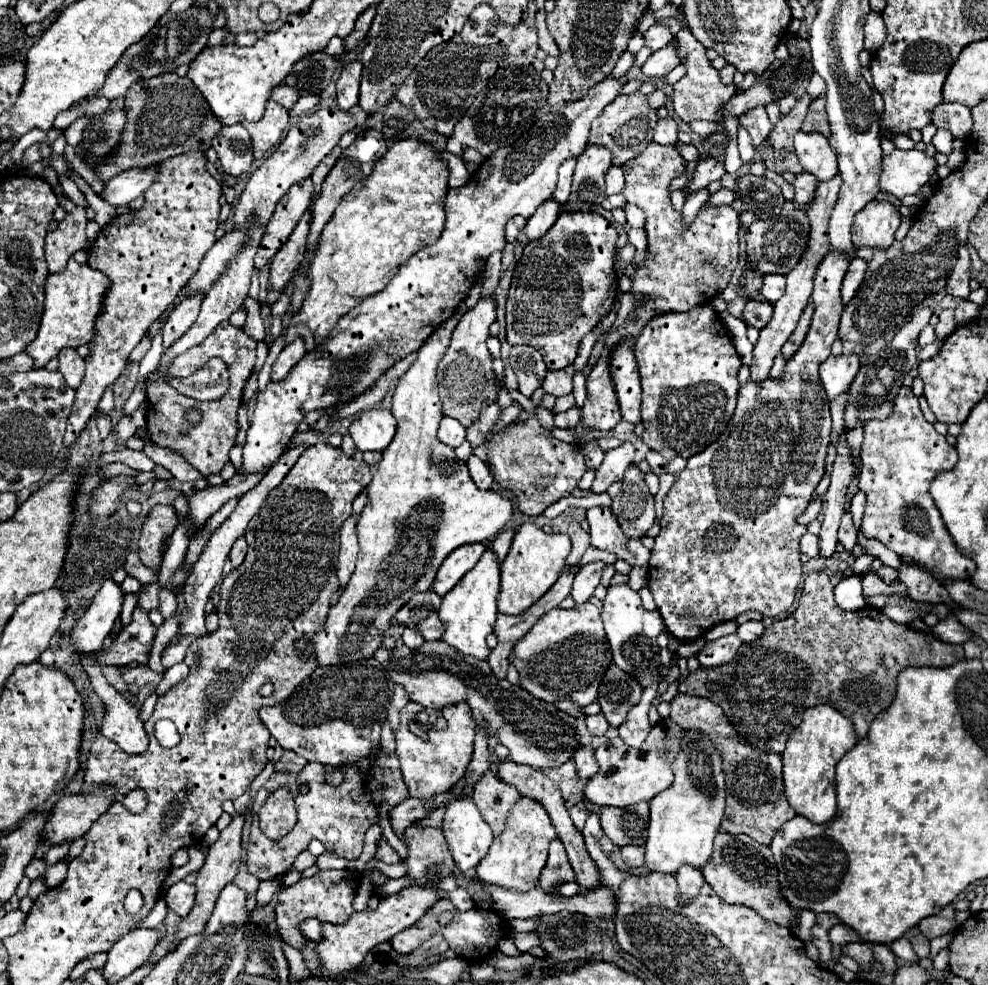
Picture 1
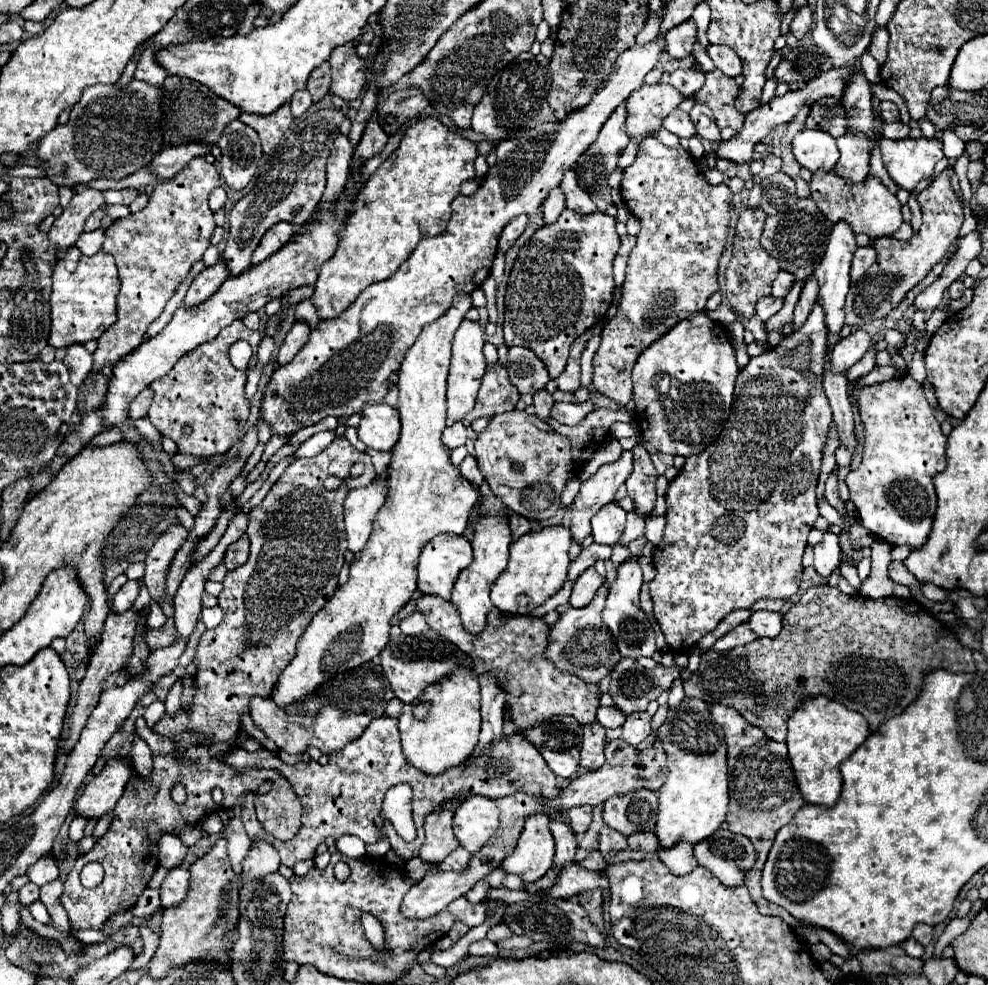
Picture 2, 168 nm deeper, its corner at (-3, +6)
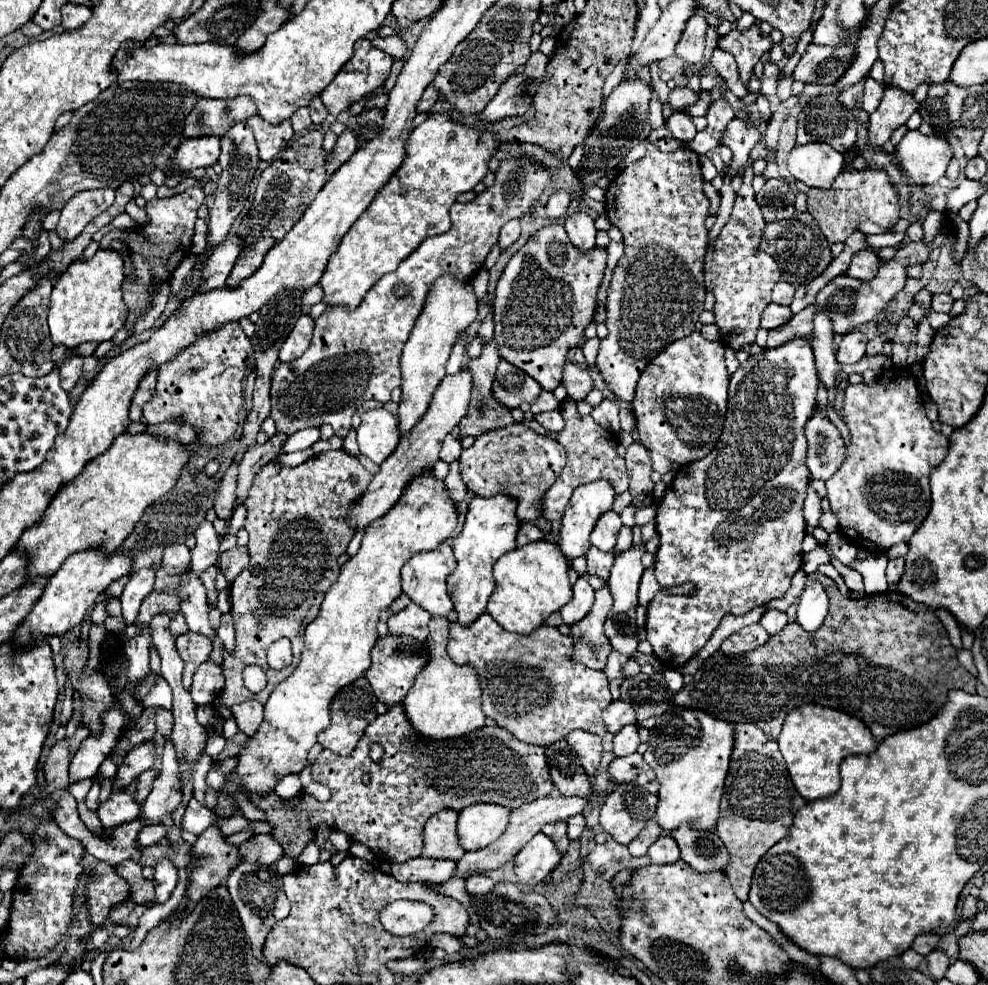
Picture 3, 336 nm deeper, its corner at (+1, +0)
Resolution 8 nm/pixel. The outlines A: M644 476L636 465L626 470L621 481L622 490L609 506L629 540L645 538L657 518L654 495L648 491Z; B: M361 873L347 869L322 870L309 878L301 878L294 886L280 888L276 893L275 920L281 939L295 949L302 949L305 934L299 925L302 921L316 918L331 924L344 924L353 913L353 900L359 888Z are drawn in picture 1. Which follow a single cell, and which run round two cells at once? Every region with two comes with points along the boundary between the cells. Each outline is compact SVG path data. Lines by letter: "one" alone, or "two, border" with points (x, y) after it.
A: one
B: one

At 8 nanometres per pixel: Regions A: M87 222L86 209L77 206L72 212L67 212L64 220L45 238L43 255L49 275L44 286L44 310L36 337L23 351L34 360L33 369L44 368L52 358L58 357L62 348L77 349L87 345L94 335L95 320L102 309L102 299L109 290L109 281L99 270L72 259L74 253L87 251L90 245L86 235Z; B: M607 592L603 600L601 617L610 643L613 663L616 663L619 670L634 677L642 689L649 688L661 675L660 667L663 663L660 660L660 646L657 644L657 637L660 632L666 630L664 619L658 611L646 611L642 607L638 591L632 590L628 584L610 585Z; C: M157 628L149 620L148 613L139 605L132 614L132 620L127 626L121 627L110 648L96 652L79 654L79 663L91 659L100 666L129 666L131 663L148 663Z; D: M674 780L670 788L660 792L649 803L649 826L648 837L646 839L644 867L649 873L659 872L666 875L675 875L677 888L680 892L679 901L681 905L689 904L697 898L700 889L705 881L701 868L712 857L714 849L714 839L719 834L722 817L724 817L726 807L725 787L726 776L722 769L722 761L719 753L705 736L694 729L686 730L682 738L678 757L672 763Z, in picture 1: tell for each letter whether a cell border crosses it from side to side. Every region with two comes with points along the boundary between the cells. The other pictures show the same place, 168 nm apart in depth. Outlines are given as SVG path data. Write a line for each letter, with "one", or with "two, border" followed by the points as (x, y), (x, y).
A: two, border (71, 259), (61, 271), (49, 274)
B: one
C: one
D: two, border (700, 869), (682, 866), (675, 874)

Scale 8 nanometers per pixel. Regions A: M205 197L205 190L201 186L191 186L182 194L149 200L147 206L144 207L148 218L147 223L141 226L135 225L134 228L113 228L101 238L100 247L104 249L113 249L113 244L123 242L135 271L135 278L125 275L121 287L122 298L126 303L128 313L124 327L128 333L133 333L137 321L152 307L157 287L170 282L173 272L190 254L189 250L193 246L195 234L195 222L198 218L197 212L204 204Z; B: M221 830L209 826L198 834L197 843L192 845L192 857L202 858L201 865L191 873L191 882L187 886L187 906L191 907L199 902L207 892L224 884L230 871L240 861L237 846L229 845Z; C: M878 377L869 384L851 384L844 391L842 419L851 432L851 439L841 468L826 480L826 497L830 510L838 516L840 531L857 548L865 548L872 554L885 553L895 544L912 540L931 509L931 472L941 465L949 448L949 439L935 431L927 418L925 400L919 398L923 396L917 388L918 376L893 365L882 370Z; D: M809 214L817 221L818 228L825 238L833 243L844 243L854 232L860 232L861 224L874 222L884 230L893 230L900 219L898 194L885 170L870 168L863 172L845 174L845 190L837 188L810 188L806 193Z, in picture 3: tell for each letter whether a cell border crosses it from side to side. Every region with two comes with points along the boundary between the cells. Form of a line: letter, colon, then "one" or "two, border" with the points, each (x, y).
A: one
B: one
C: one
D: one

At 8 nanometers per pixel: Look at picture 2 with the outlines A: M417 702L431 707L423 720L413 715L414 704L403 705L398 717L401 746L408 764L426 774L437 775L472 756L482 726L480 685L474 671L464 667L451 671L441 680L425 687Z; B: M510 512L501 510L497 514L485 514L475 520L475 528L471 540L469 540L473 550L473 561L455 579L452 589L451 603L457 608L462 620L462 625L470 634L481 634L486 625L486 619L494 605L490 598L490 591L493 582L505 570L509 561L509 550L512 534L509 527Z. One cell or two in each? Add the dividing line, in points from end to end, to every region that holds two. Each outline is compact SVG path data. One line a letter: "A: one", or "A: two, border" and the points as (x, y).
A: one
B: one

